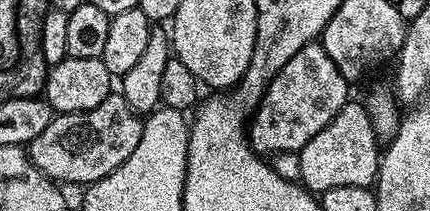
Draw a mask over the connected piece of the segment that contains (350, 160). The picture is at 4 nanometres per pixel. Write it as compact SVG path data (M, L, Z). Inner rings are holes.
M346 101L343 109L339 109L328 125L319 129L319 133L315 133L315 137L311 137L311 141L307 141L299 152L300 182L314 193L339 189L339 185L374 186L379 162L379 140L364 102L353 102Z

